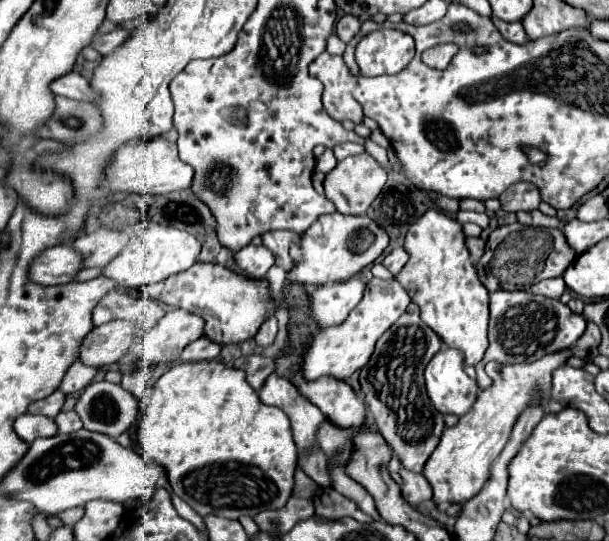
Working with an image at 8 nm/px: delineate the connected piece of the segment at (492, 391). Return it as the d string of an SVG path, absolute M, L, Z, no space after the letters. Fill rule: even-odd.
M570 351L552 353L550 357L542 357L542 361L534 361L530 365L504 365L496 361L490 361L486 365L486 373L494 383L478 395L478 401L468 413L458 419L454 427L444 429L438 447L424 465L422 473L434 489L432 501L436 505L444 501L464 503L480 493L480 489L488 481L490 465L502 453L518 415L528 407L532 399L548 395L550 373L558 369L558 365L564 365L568 355Z

